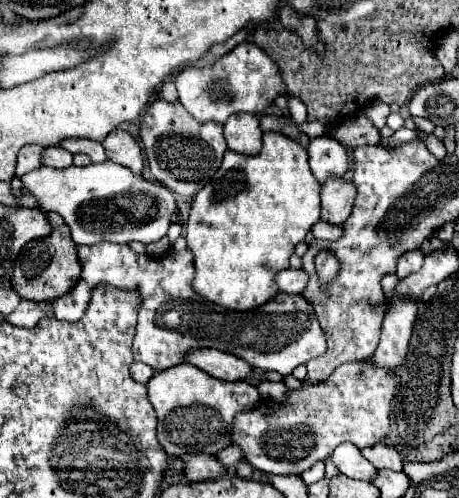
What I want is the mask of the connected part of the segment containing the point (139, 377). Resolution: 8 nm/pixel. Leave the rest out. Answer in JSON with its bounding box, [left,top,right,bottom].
[131,362,153,384]

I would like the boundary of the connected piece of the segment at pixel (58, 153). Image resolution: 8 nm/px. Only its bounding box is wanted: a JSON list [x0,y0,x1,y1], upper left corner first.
[41,146,73,170]

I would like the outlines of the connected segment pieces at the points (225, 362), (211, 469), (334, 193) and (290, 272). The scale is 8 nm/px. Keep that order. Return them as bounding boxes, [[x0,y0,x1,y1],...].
[[187,348,253,382],[181,454,227,482],[321,180,355,226],[277,268,309,294]]

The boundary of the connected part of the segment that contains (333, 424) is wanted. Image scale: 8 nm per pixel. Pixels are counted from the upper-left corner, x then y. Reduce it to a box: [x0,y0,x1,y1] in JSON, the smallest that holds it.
[233,362,397,476]

